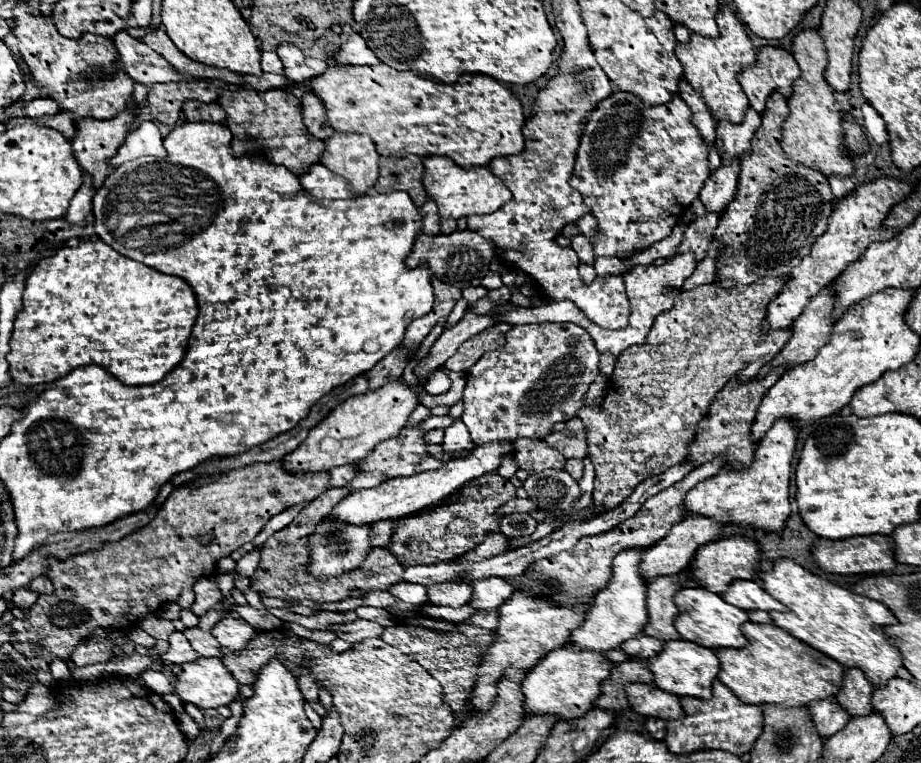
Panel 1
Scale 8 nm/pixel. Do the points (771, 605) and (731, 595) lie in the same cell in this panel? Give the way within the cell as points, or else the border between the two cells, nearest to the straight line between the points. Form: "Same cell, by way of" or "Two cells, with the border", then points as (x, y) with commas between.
Same cell, by way of (749, 590)

